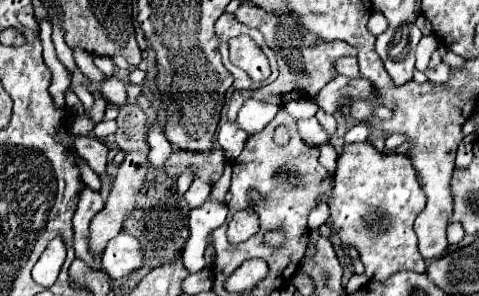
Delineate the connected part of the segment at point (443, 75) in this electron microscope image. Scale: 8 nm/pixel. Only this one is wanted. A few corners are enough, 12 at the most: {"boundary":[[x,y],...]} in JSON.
{"boundary":[[441,62],[427,70],[431,82],[443,84],[449,80],[449,66]]}

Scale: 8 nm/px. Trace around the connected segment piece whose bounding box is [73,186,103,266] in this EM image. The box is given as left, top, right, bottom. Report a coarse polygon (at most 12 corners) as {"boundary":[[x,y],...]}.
{"boundary":[[85,186],[73,218],[75,254],[91,266],[87,232],[103,210],[99,192]]}

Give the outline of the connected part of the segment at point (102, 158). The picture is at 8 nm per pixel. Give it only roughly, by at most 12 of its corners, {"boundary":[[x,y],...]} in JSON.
{"boundary":[[79,138],[77,154],[97,172],[107,174],[109,148],[97,140]]}

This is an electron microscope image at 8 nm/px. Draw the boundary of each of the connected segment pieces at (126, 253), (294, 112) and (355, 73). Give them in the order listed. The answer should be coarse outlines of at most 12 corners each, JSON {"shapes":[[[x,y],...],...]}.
{"shapes":[[[119,232],[103,252],[111,278],[129,276],[147,262],[141,242]],[[293,100],[285,106],[293,118],[313,118],[317,104]],[[357,57],[335,60],[335,70],[349,78],[359,78]]]}

